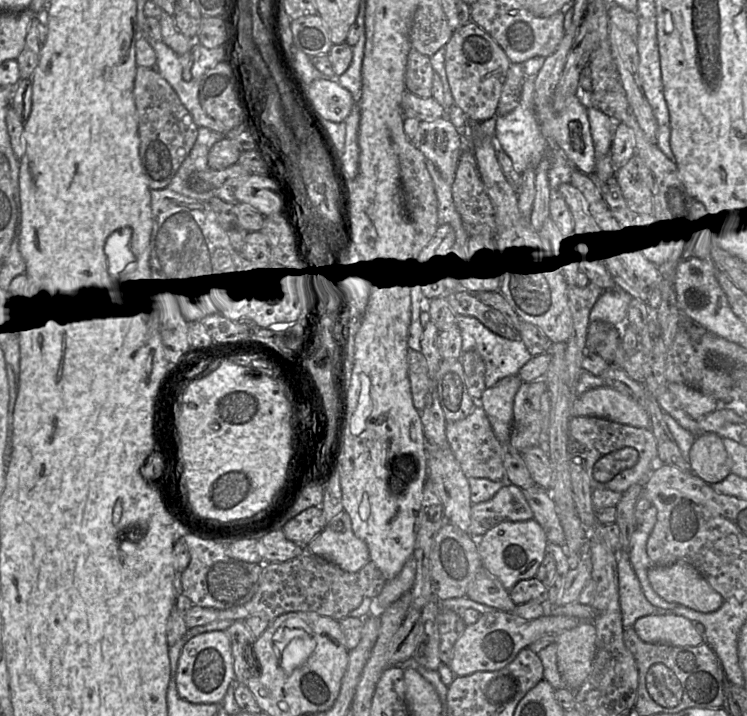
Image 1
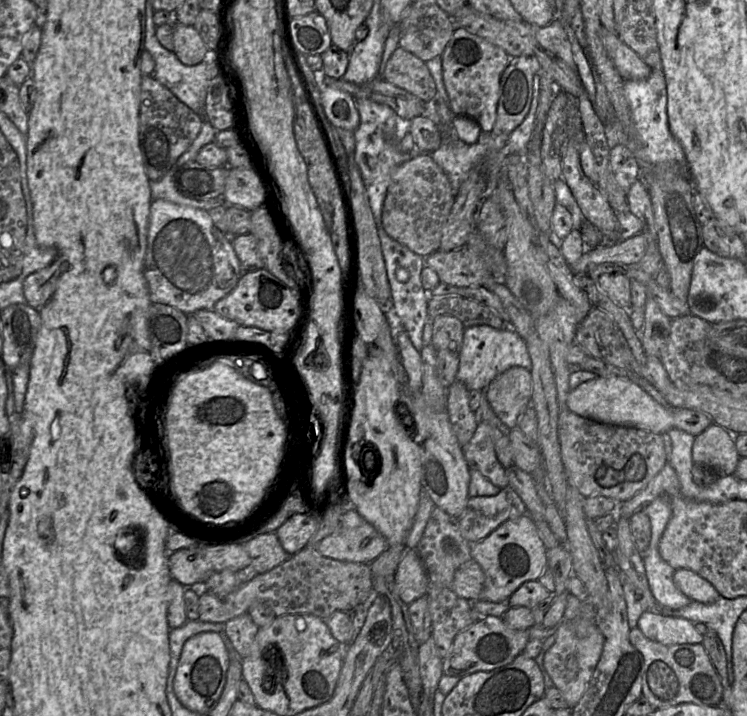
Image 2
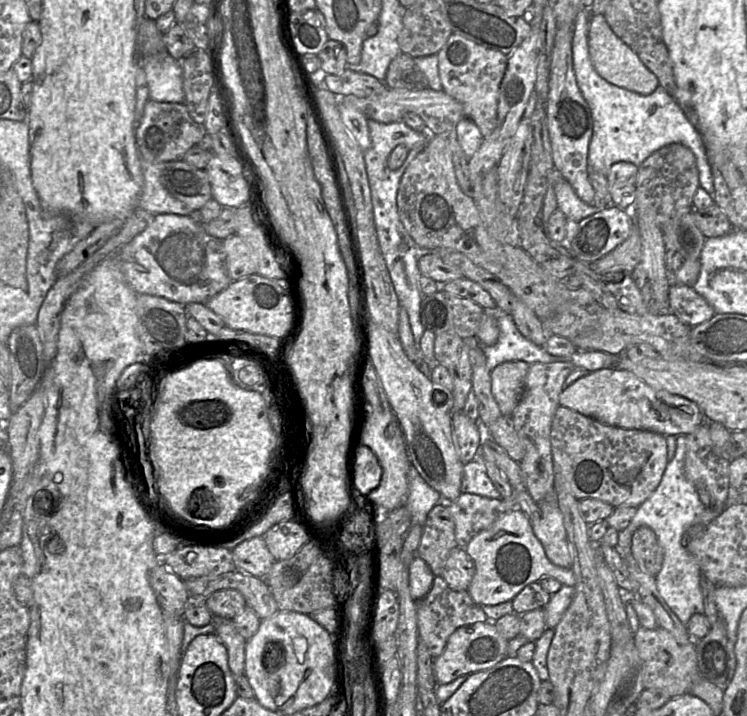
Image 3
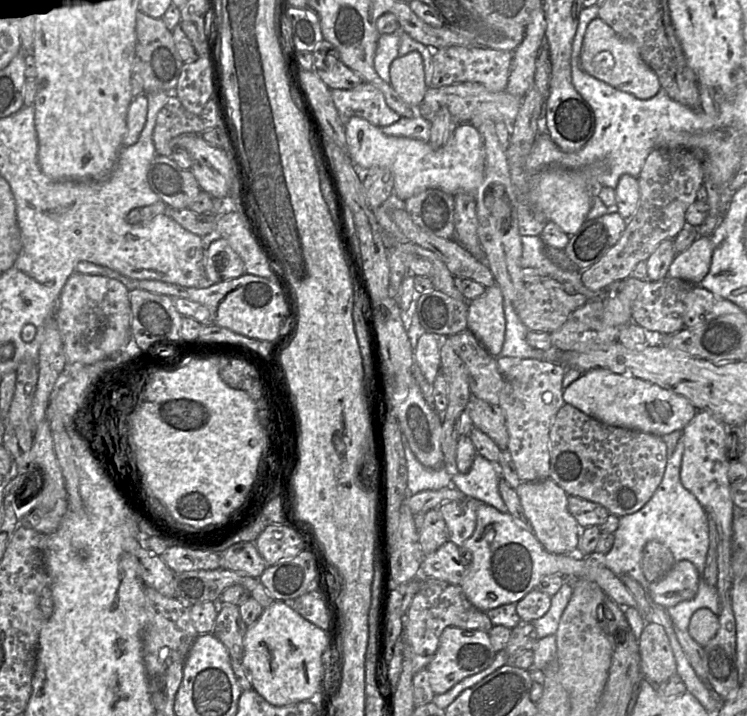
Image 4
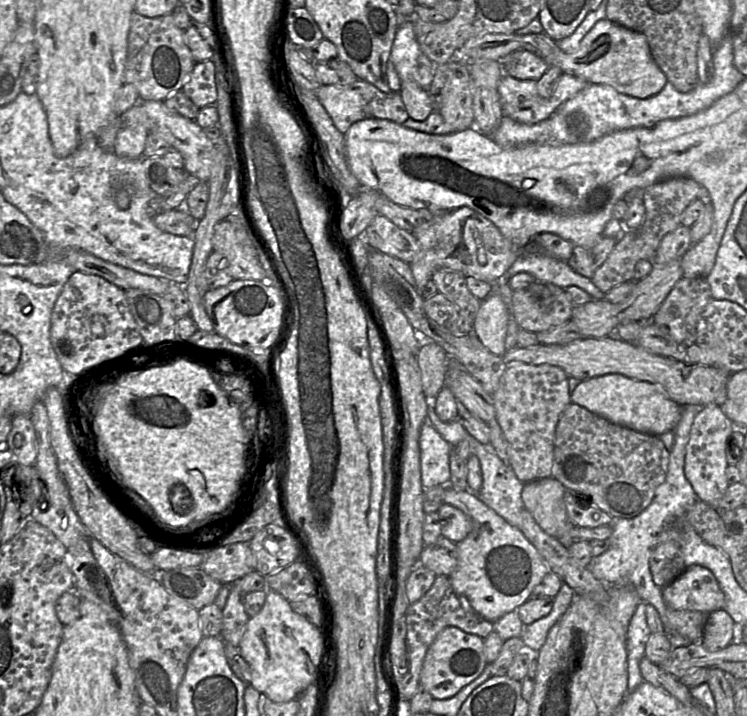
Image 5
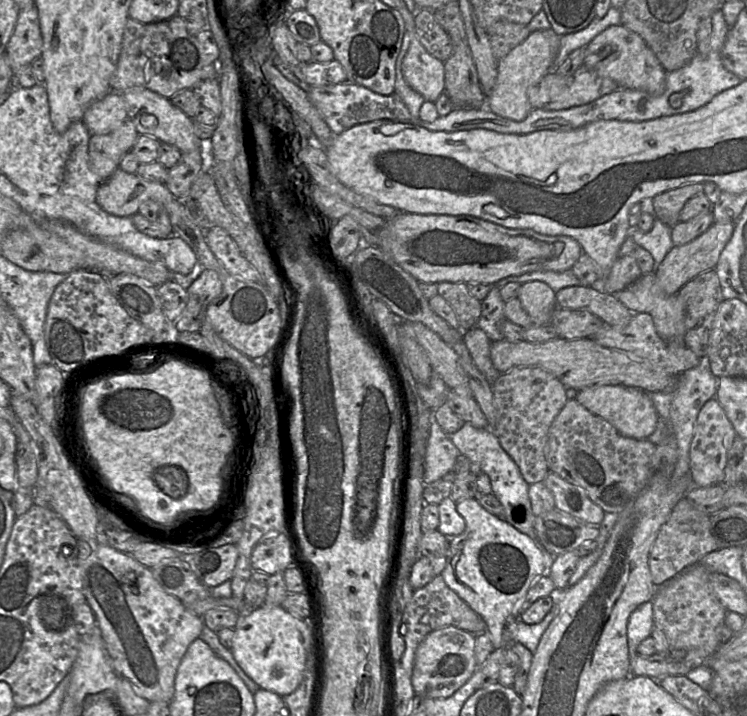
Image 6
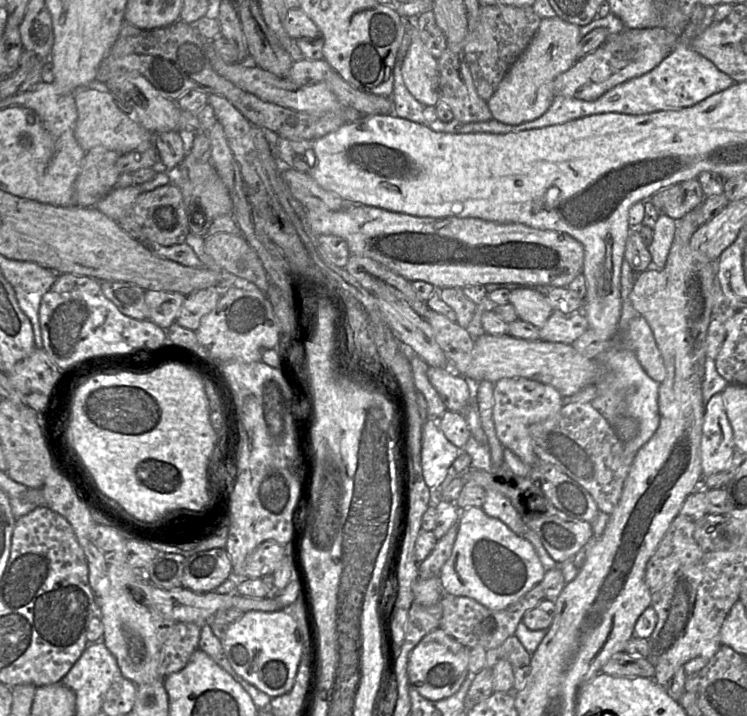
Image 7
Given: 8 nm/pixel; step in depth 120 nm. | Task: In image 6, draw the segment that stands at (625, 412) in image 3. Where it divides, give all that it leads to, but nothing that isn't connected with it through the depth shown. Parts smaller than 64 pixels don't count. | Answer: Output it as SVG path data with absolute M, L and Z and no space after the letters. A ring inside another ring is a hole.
M594 385L578 391L575 400L594 415L610 423L621 435L647 439L658 423L658 413L648 393L650 392L622 385Z

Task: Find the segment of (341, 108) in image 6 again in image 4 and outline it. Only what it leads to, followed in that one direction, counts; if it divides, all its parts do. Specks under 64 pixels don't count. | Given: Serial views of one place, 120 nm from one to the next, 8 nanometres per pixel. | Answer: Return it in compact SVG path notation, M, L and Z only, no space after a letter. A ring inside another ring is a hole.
M368 82L350 90L332 89L332 98L345 125L354 116L378 127L389 126L401 118L387 104L384 94Z

